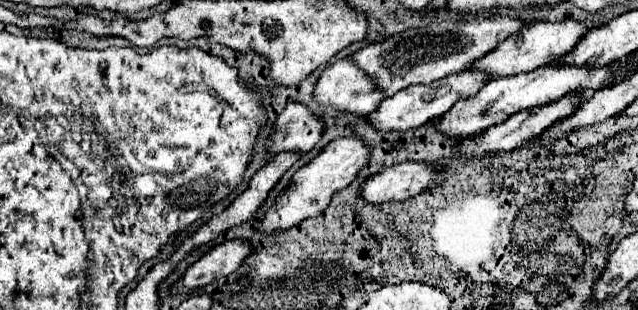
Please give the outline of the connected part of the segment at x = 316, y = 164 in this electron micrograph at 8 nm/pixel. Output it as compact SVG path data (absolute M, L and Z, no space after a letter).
M351 135L351 137L331 141L321 151L319 157L315 157L309 165L305 165L305 167L301 167L297 171L297 175L293 179L293 185L267 211L265 219L259 225L259 231L273 233L277 229L289 229L289 227L301 223L303 219L315 217L317 213L321 213L329 205L331 195L335 191L341 191L341 189L345 189L345 187L349 187L353 183L353 179L369 163L369 159L371 159L371 149L359 135Z

